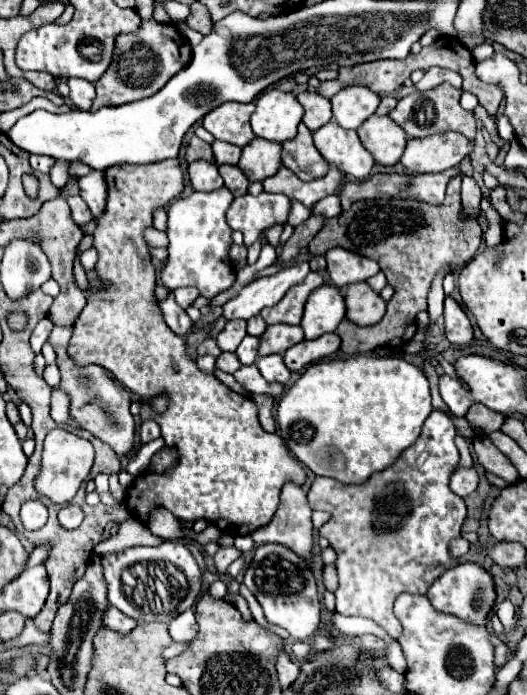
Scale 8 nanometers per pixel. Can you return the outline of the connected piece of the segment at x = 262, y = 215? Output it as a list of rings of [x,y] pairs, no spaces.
[[[244,194],[240,198],[234,198],[232,206],[226,212],[226,220],[232,230],[240,230],[244,234],[244,246],[250,248],[258,240],[262,230],[278,222],[284,224],[288,210],[290,200],[284,194]]]

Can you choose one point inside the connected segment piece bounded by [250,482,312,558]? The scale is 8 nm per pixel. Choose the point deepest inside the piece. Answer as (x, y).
(296, 532)

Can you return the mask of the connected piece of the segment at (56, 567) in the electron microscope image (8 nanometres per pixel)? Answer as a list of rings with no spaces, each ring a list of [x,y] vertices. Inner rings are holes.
[[[87,482],[82,483],[79,490],[80,494],[74,498],[74,504],[80,504],[82,510],[84,510],[84,522],[80,524],[80,528],[76,528],[76,530],[64,530],[64,528],[58,524],[57,517],[63,505],[54,504],[47,498],[42,497],[42,501],[48,505],[49,517],[46,526],[40,528],[40,530],[36,530],[36,532],[28,532],[28,530],[22,532],[34,546],[46,546],[46,544],[50,544],[50,554],[48,554],[48,558],[44,560],[44,566],[46,566],[48,576],[50,576],[50,594],[48,594],[48,600],[46,600],[44,608],[42,608],[42,612],[40,612],[36,618],[32,618],[32,620],[34,620],[34,626],[36,626],[40,632],[50,632],[52,620],[54,620],[54,614],[56,614],[58,606],[68,600],[74,582],[84,576],[84,570],[86,570],[86,566],[88,566],[88,560],[90,560],[90,556],[92,556],[92,552],[94,552],[94,546],[102,540],[102,532],[104,532],[106,524],[108,524],[108,522],[114,524],[116,520],[126,520],[126,518],[130,518],[130,512],[128,512],[128,508],[124,504],[115,507],[107,506],[102,503],[96,506],[84,504],[86,484]]]

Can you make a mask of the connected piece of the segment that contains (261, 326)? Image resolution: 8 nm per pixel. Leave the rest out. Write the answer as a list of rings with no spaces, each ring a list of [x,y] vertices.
[[[254,316],[254,318],[248,320],[248,334],[252,334],[252,336],[260,336],[260,334],[264,334],[266,326],[268,326],[268,324],[264,322],[262,316]]]

